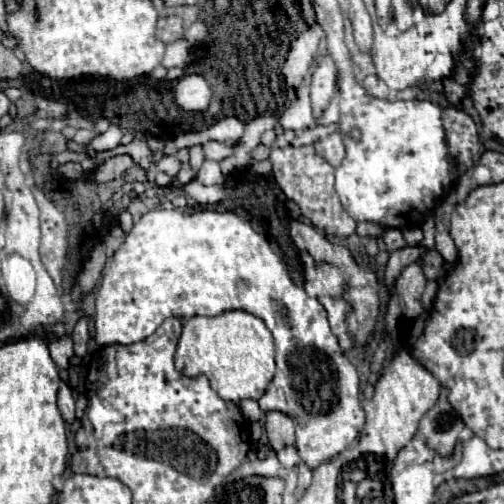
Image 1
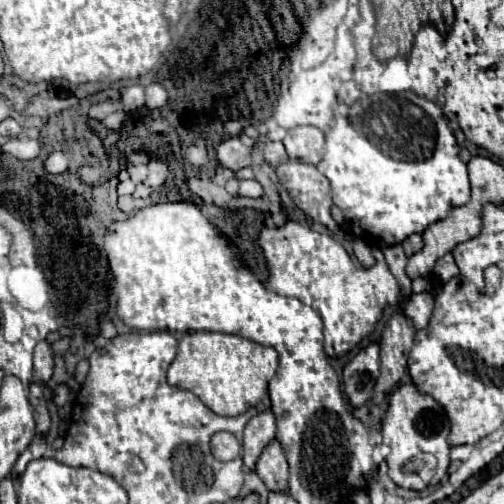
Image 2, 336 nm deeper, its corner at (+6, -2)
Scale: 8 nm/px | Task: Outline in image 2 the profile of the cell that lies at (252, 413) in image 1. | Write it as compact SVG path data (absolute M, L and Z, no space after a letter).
M261 412L253 416L243 434L243 462L247 468L255 468L255 462L261 454L261 450L275 438L275 416L271 412Z

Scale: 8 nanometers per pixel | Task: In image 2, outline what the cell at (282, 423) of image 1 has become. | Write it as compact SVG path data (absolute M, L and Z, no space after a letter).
M277 440L265 446L265 450L261 452L255 464L255 470L269 490L275 490L275 492L287 490L287 460Z

